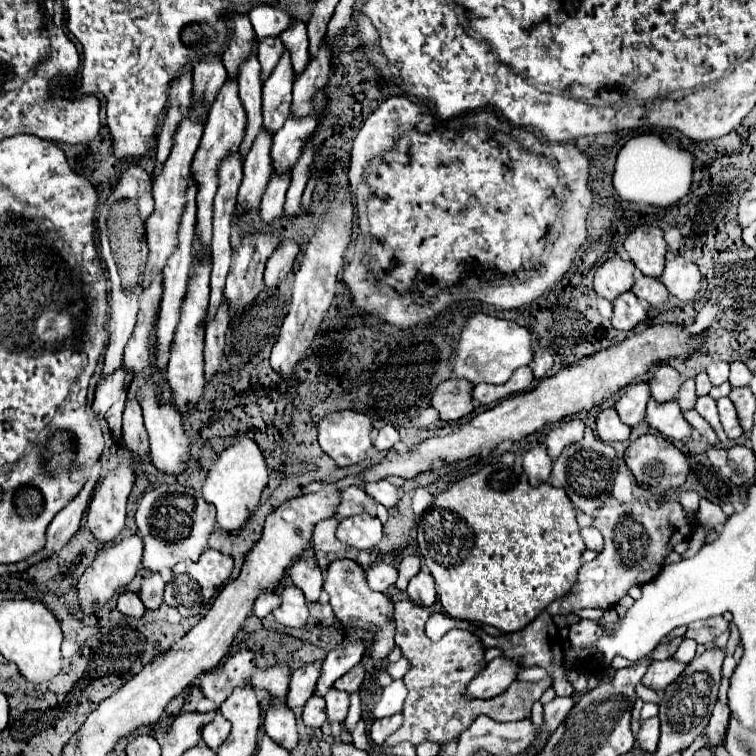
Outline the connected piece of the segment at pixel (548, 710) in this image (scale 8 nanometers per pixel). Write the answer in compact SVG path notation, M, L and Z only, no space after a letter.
M554 697L550 703L544 705L544 727L548 733L552 733L570 713L574 705L572 697Z

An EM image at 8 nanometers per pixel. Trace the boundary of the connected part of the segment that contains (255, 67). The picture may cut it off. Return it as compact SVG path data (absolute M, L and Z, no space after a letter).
M258 43L254 45L248 61L240 65L238 75L238 97L242 99L242 107L246 107L246 139L242 139L242 159L246 151L250 151L250 143L254 143L254 135L258 135L258 127L262 127L262 81L260 81L260 63L256 57Z

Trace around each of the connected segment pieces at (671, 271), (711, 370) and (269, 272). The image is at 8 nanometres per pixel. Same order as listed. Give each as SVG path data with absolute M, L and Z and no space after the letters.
M674 257L674 259L666 261L666 269L660 277L660 281L666 285L670 295L674 295L682 301L690 301L698 295L700 279L702 279L702 275L698 271L698 265L688 263L682 257Z
M720 361L720 363L712 363L712 365L710 365L706 371L708 371L708 377L710 377L712 385L720 385L720 383L728 381L728 373L730 373L730 367L728 367L728 363Z
M292 239L284 241L284 243L272 253L272 257L270 257L268 263L266 263L266 271L264 271L266 291L278 287L280 281L286 279L286 275L288 275L288 273L292 271L292 267L294 267L296 255L298 255L298 245L296 245L296 241L292 241Z

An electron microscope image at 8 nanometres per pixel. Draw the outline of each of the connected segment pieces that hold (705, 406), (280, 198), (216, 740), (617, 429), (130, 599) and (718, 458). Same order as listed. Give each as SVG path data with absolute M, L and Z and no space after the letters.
M698 397L698 401L696 401L696 411L712 425L712 429L716 431L716 435L718 435L718 439L720 441L726 441L728 437L726 437L726 433L724 433L724 429L722 429L722 423L720 423L720 419L718 419L718 409L716 409L716 401L712 399L712 397Z
M272 173L272 179L268 181L266 193L262 197L260 203L260 219L262 223L270 225L274 219L278 219L282 215L282 207L284 207L284 197L290 185L290 173Z
M216 715L216 719L202 729L202 741L204 741L212 751L216 751L218 745L220 745L222 741L226 741L228 733L230 733L230 723L228 723L222 715Z
M614 409L598 413L596 431L602 441L626 441L630 437L630 427L618 419L618 413Z
M122 593L118 597L118 611L128 617L142 617L146 607L142 605L142 601L136 593Z
M712 447L710 451L707 451L707 456L715 468L721 468L728 463L727 450L725 449L716 449L716 447Z

